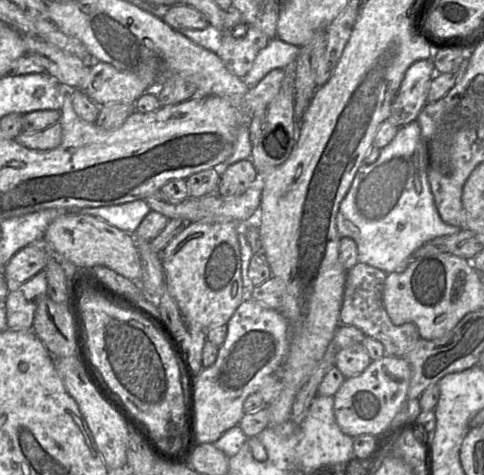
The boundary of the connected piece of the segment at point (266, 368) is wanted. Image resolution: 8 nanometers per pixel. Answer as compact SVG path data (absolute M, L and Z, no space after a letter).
M251 298L244 299L238 306L227 327L226 339L219 348L216 361L195 376L196 422L192 448L196 448L198 444L214 443L228 429L239 425L245 414L243 405L246 398L259 391L265 378L282 366L289 354L289 329L283 315L278 310L263 307Z

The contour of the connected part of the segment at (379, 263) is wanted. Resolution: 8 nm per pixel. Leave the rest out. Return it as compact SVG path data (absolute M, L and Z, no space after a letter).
M416 120L399 127L393 140L380 150L376 161L360 166L340 203L336 226L340 237L349 237L356 242L358 262L378 268L387 274L404 270L409 257L425 242L436 237L456 234L461 230L445 223L437 211L427 176L426 149Z

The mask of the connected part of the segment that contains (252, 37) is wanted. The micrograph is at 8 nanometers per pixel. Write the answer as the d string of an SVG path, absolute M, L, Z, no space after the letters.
M246 24L246 34L234 37L231 30L222 33L222 43L215 53L226 68L240 79L252 68L258 53L264 49L270 39L253 25Z

